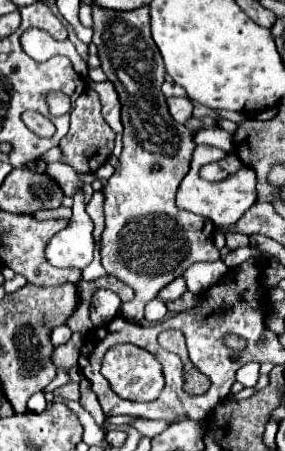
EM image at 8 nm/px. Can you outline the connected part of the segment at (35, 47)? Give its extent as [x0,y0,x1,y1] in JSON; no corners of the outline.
[22,28,88,78]

